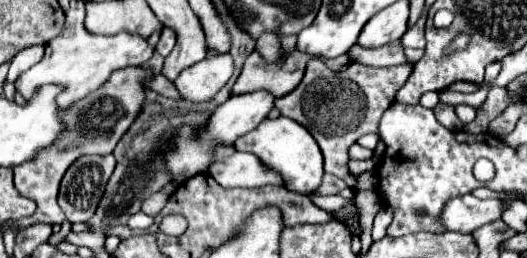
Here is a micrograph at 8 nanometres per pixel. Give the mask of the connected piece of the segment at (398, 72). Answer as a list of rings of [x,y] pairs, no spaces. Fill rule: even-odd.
[[[312,59],[306,67],[302,83],[288,95],[276,99],[276,107],[284,117],[290,117],[304,125],[318,141],[324,155],[324,171],[344,179],[346,187],[358,189],[356,177],[348,171],[348,149],[366,133],[376,133],[382,113],[394,103],[396,91],[406,83],[412,73],[412,65],[398,67],[370,67],[362,63],[350,63],[348,69],[336,73],[328,69],[322,59]]]

